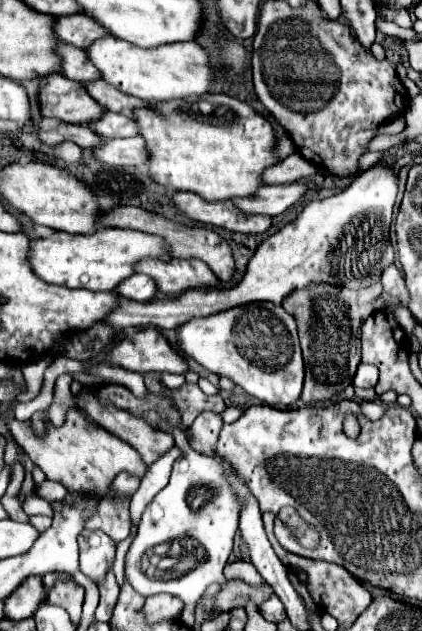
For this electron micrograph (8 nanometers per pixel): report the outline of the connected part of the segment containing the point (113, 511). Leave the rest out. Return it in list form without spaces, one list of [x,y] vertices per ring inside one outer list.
[[[121,471],[113,479],[109,495],[99,503],[99,511],[87,521],[87,529],[105,531],[115,545],[125,541],[129,537],[129,501],[139,489],[139,483],[139,477]]]

